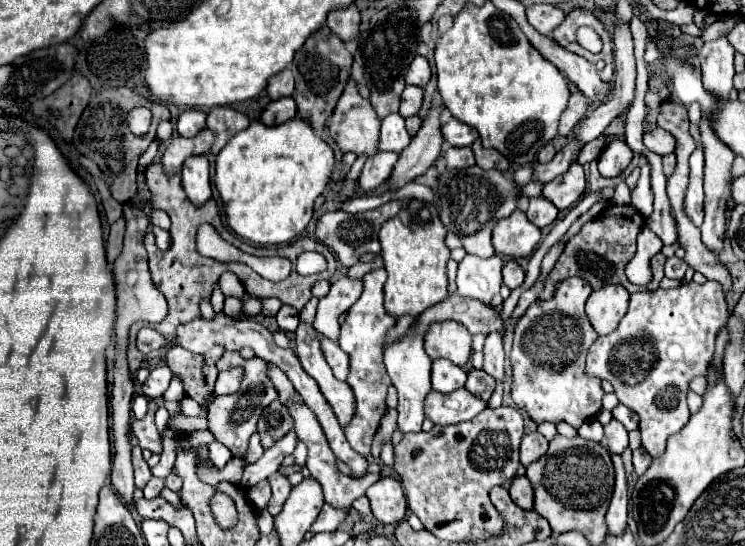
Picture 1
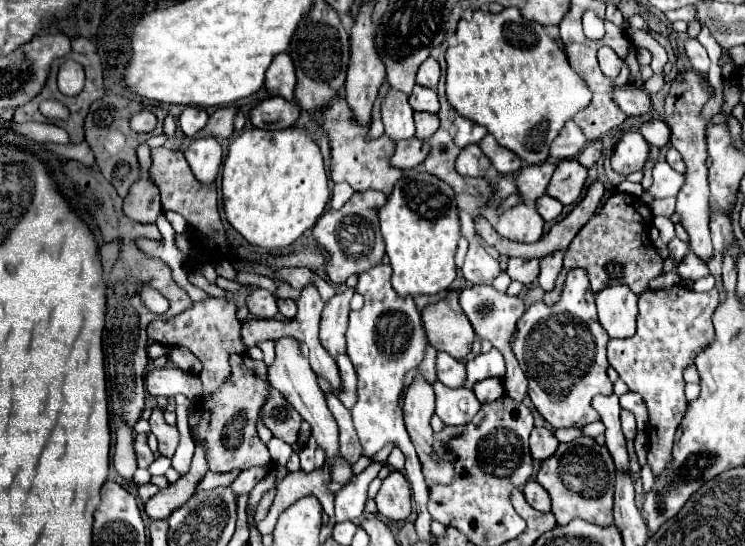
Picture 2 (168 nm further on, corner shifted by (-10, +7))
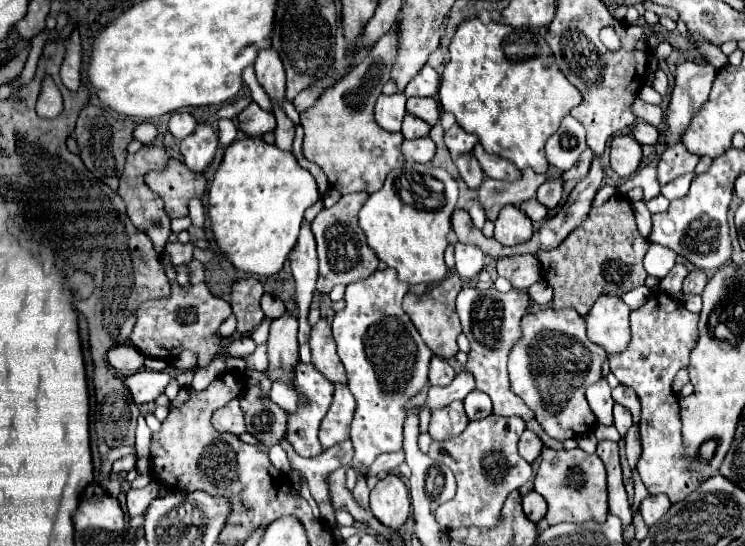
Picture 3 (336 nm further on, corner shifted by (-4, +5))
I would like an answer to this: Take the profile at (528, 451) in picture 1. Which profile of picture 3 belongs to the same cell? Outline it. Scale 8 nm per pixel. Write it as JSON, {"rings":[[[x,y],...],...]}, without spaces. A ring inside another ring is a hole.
{"rings":[[[526,429],[526,431],[522,433],[520,441],[518,441],[518,451],[520,451],[520,455],[522,455],[528,463],[532,463],[532,461],[540,455],[540,451],[542,451],[542,441],[538,439],[536,433],[532,433],[532,431]]]}

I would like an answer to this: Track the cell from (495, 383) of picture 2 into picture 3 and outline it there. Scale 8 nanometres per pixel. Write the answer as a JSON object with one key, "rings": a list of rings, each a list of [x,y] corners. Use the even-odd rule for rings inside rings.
{"rings":[[[474,389],[470,395],[466,395],[464,409],[466,409],[466,415],[468,415],[470,421],[484,419],[484,417],[488,417],[492,413],[492,401],[490,401],[490,397],[486,393]]]}

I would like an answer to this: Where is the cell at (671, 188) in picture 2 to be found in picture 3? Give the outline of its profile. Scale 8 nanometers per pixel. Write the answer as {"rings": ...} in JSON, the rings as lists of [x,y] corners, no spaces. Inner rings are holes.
{"rings":[[[686,173],[686,175],[674,179],[672,183],[668,183],[668,187],[662,187],[662,195],[664,195],[666,199],[670,199],[670,201],[684,197],[684,195],[688,193],[688,187],[690,187],[694,175],[696,175],[696,173]]]}

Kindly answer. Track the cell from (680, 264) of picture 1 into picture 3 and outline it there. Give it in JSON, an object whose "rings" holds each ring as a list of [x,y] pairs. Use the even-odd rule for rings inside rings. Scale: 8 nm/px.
{"rings":[[[696,269],[696,271],[692,271],[688,277],[686,277],[686,281],[684,281],[684,293],[692,293],[692,295],[700,295],[702,291],[704,291],[704,285],[706,285],[706,273],[704,271],[700,271],[700,269]]]}

